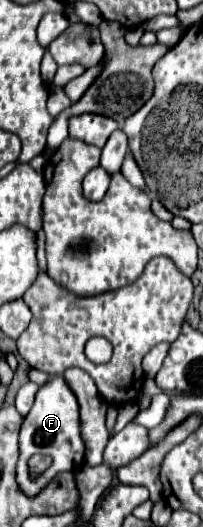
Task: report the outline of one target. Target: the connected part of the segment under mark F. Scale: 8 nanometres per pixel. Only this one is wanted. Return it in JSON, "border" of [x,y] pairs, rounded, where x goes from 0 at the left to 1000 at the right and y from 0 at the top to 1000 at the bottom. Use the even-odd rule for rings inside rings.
{"border":[[[266,713],[217,732],[197,732],[197,740],[177,748],[177,763],[108,801],[99,869],[79,880],[79,915],[128,941],[167,945],[236,922],[236,915],[276,899],[365,896],[404,880],[414,880],[414,835],[394,824],[394,770],[384,770],[365,744],[325,729],[315,713]],[[158,861],[236,861],[256,869],[256,888],[236,888],[187,911],[148,911],[148,899],[138,899],[138,869]]]}

